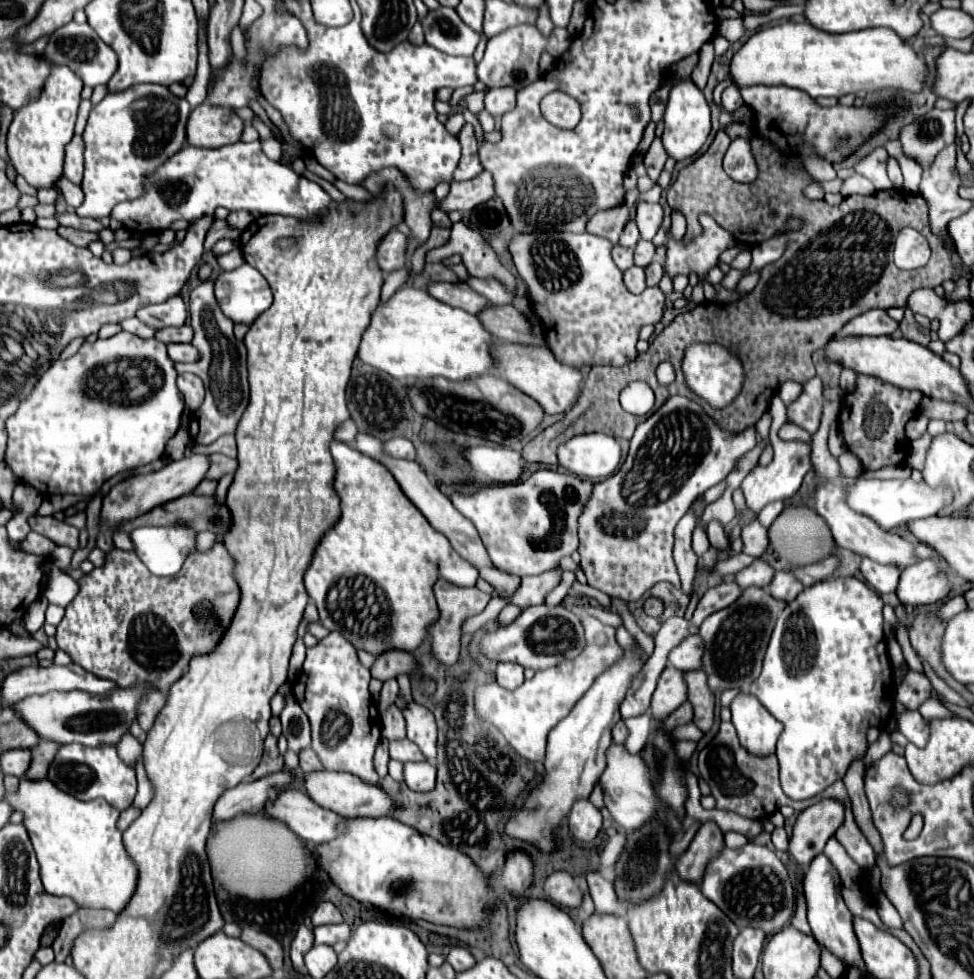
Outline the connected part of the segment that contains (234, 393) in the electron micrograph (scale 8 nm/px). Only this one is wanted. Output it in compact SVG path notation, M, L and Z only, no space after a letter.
M214 277L206 279L190 293L190 325L194 327L192 345L198 349L200 359L194 363L176 363L176 371L194 373L204 381L206 399L196 409L190 421L190 437L200 445L210 445L218 439L218 425L238 425L244 409L248 407L248 371L246 371L246 345L232 333L234 323L222 313L214 297Z

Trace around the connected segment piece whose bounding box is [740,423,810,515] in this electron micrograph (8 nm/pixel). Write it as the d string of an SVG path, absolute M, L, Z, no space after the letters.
M774 423L774 431L772 431L772 439L770 439L772 445L774 445L772 463L766 465L766 467L756 465L740 485L740 489L744 491L744 497L746 497L746 507L756 515L768 503L774 503L774 501L784 501L786 503L786 501L790 501L798 493L804 475L810 471L810 445L806 445L802 441L782 441L776 433L778 431L776 431L776 423Z

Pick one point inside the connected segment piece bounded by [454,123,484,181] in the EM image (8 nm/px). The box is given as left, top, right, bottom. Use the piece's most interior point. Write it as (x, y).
(469, 166)

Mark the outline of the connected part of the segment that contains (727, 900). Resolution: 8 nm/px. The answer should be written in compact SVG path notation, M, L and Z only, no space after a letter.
M746 843L740 849L724 847L718 857L706 865L700 891L716 905L738 929L754 927L766 935L782 929L794 913L794 887L784 863L774 851L758 843Z

